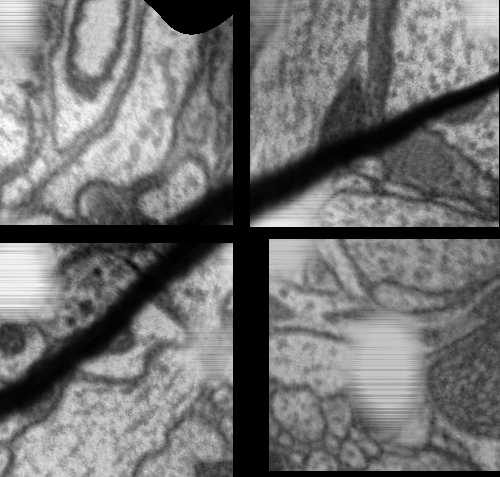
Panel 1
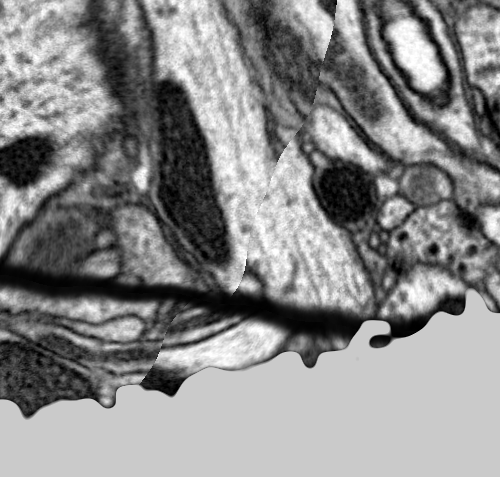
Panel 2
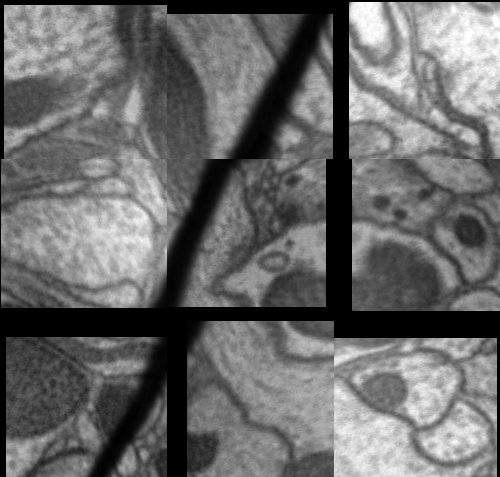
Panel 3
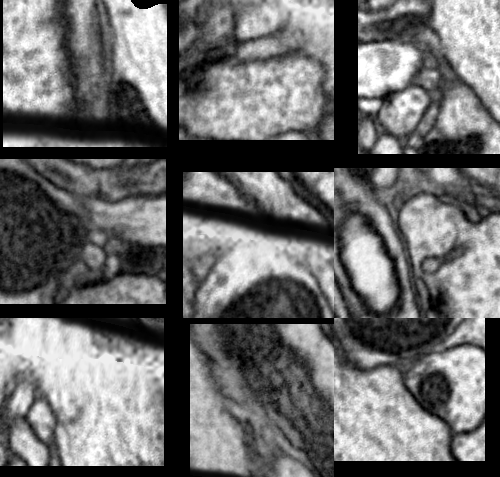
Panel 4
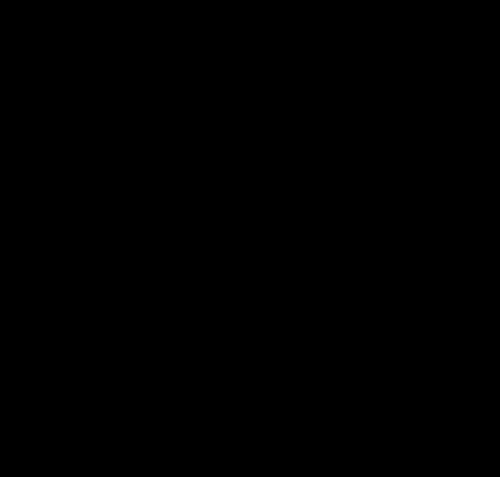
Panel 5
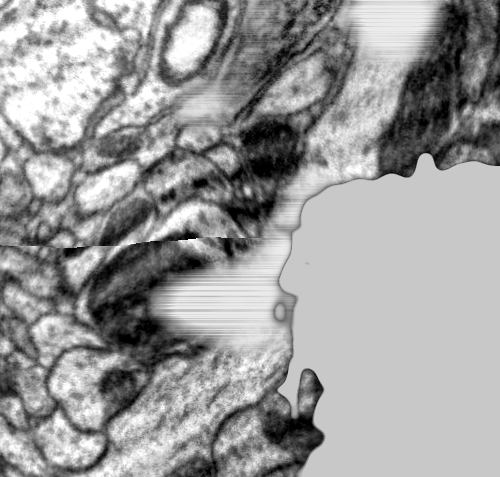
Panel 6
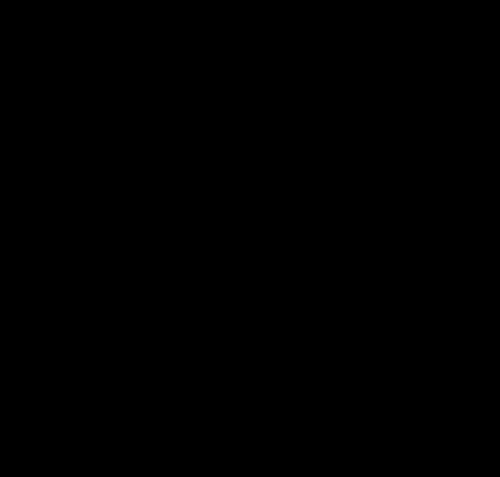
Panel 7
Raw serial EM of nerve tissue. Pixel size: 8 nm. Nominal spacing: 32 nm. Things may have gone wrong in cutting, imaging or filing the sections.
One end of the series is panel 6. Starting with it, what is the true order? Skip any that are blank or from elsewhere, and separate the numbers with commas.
6, 4, 2, 3, 1

